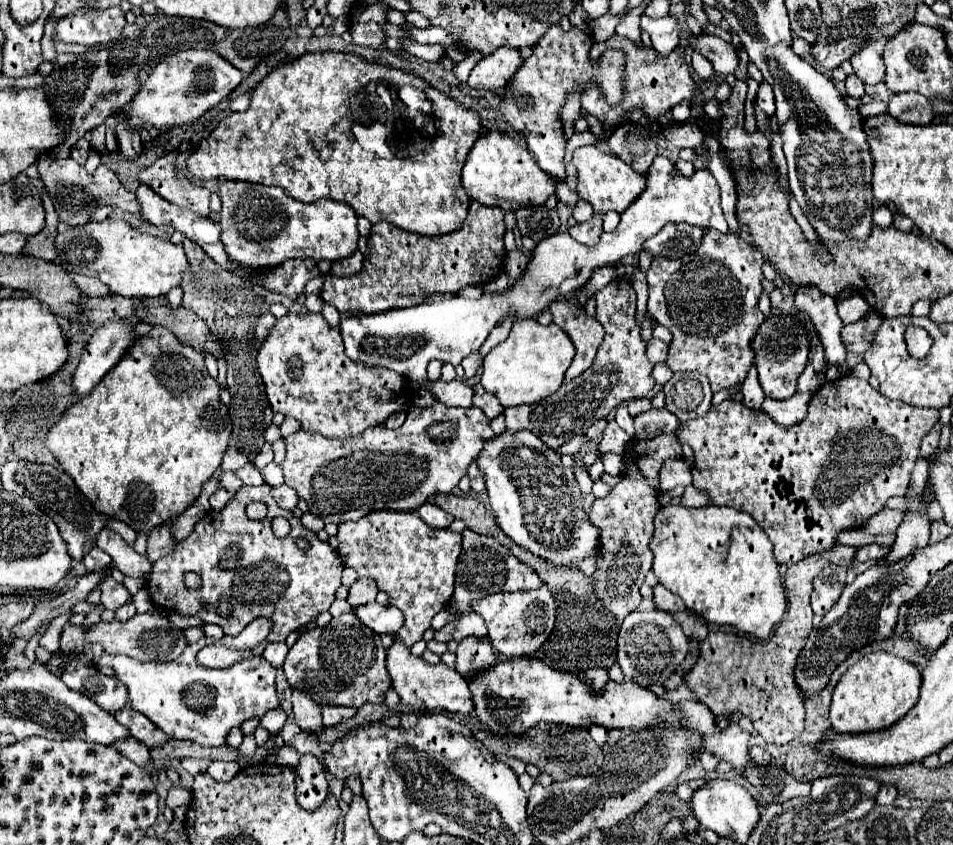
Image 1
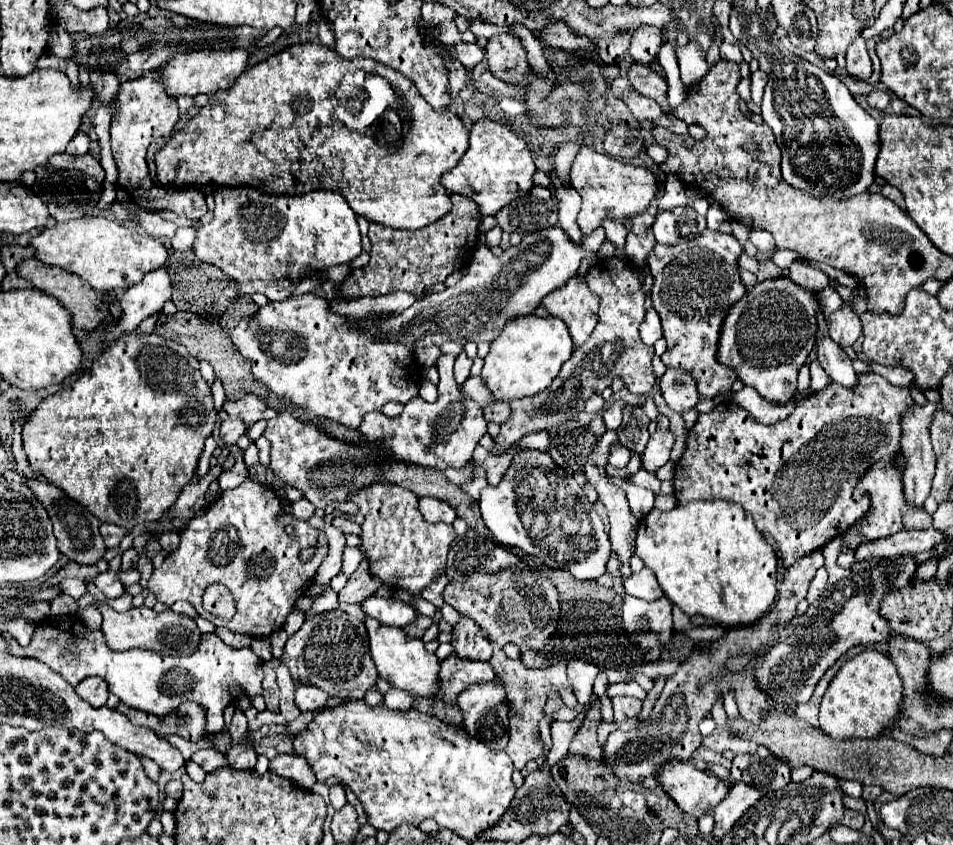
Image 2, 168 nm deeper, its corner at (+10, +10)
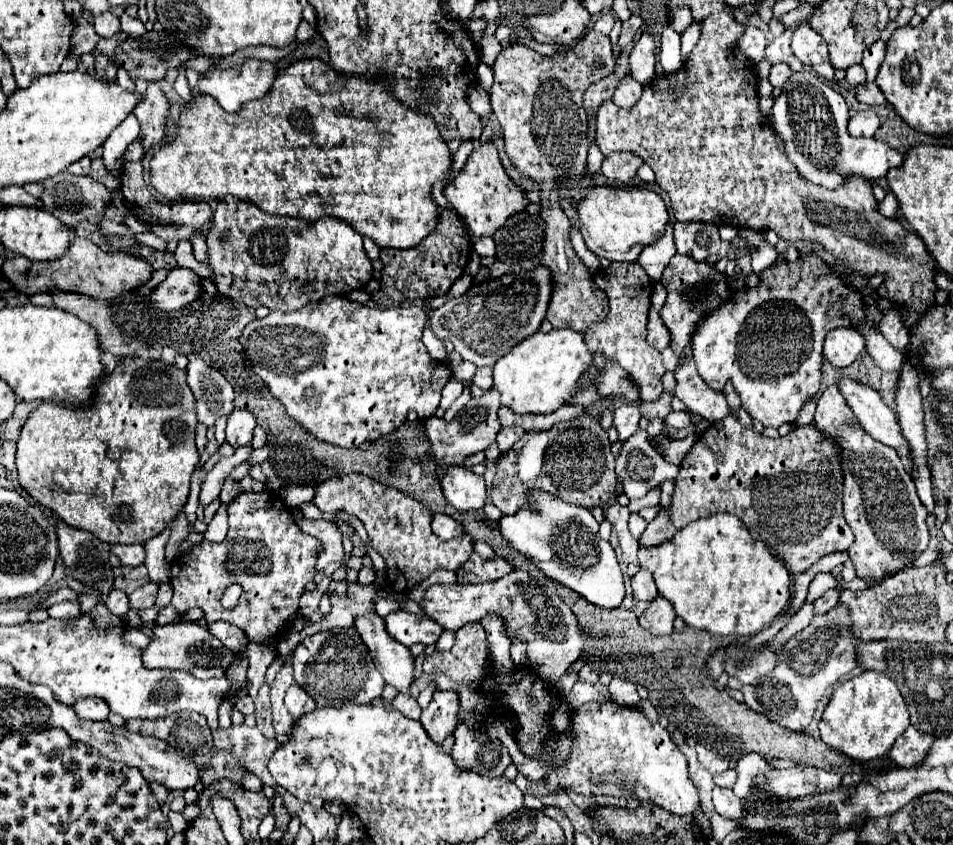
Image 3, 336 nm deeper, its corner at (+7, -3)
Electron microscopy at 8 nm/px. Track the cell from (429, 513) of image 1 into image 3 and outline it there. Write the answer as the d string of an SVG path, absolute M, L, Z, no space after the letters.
M434 513L434 519L432 519L432 533L438 535L440 539L448 541L448 539L454 539L454 537L464 535L464 527L460 525L460 521L454 521L450 515Z

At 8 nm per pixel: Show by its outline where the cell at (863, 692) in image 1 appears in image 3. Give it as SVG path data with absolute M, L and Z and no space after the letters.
M864 671L862 675L840 683L818 723L822 741L856 761L870 761L886 755L908 725L910 719L904 697L892 679L878 671Z

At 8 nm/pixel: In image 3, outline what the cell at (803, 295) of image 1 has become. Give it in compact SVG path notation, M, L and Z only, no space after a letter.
M840 377L836 385L864 431L876 441L894 447L906 471L912 471L912 463L908 463L908 443L900 433L898 417L890 411L890 407L884 405L880 393L850 377Z

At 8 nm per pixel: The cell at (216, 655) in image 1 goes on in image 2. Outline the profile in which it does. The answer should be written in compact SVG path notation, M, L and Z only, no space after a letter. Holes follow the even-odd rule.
M247 478L239 488L221 492L221 496L209 504L205 516L193 518L187 524L187 528L181 532L179 548L173 550L171 554L167 554L165 562L153 570L147 588L165 606L175 604L177 600L187 600L195 606L195 610L203 618L209 618L209 612L203 610L203 606L201 606L203 592L209 584L223 584L233 594L235 610L237 610L225 628L247 634L247 636L269 636L275 628L279 630L283 626L283 622L285 622L287 614L291 612L291 608L295 606L297 598L307 592L309 582L313 584L313 576L329 552L327 546L317 546L317 542L319 542L317 536L319 536L319 530L309 526L309 522L293 520L291 516L283 514L281 500L271 486L263 486L263 484L257 484ZM287 524L293 526L293 536L289 536L285 532ZM305 548L315 548L311 562L301 562L301 558L299 558L301 550L305 550Z

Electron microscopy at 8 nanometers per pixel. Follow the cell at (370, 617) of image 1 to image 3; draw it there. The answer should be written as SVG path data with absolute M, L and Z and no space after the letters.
M394 611L384 617L386 631L400 641L402 645L410 647L414 643L424 643L424 645L434 645L444 631L436 621L428 617L418 617L414 613L406 611Z

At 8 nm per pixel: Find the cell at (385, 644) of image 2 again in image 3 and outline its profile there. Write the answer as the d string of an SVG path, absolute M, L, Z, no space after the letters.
M378 613L360 615L354 623L362 641L370 649L372 661L384 681L396 687L398 693L406 693L414 683L414 657L410 649L386 633L384 619Z

